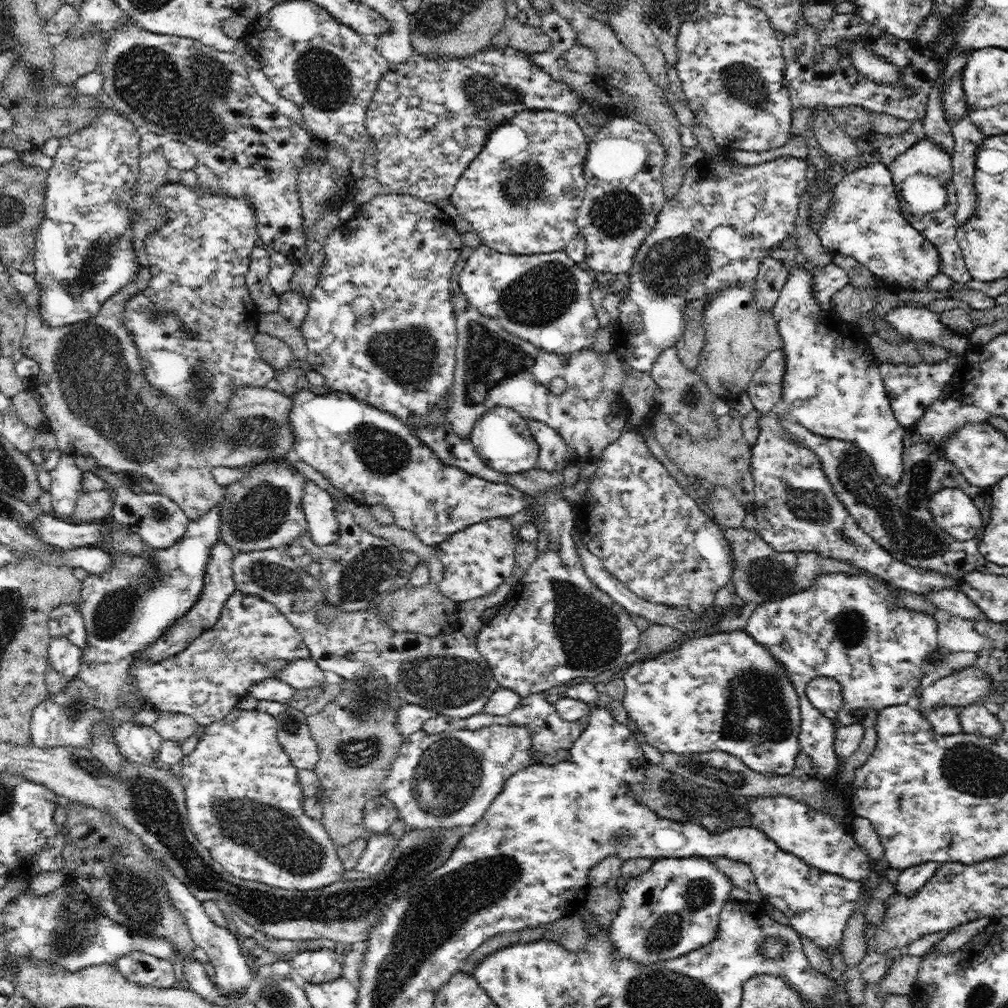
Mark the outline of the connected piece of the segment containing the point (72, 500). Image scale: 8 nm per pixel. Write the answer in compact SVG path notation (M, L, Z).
M62 453L56 468L51 470L51 503L53 515L63 519L74 516L77 498L84 493L82 470L74 463L75 455Z

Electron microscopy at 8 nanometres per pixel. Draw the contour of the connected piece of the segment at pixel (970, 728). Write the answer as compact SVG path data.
M974 703L960 708L959 719L965 733L982 735L988 738L1003 736L1002 723L984 705L977 706Z

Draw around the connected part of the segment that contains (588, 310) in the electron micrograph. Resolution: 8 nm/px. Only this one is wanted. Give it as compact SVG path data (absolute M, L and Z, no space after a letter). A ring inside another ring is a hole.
M484 245L474 248L459 276L469 305L496 319L508 333L543 351L571 356L593 346L600 322L590 291L591 280L565 250L538 254L502 254Z

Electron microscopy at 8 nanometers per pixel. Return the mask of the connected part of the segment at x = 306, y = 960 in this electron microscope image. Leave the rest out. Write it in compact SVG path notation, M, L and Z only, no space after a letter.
M328 948L306 949L298 951L290 961L293 972L296 972L306 982L321 983L342 976L343 956Z

